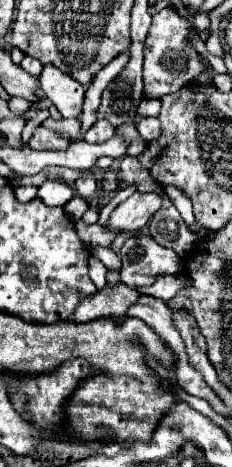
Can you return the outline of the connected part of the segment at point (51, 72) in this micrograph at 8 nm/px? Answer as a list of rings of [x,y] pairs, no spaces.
[[[44,65],[40,77],[40,89],[56,105],[62,117],[78,117],[82,113],[84,87],[56,65]]]

